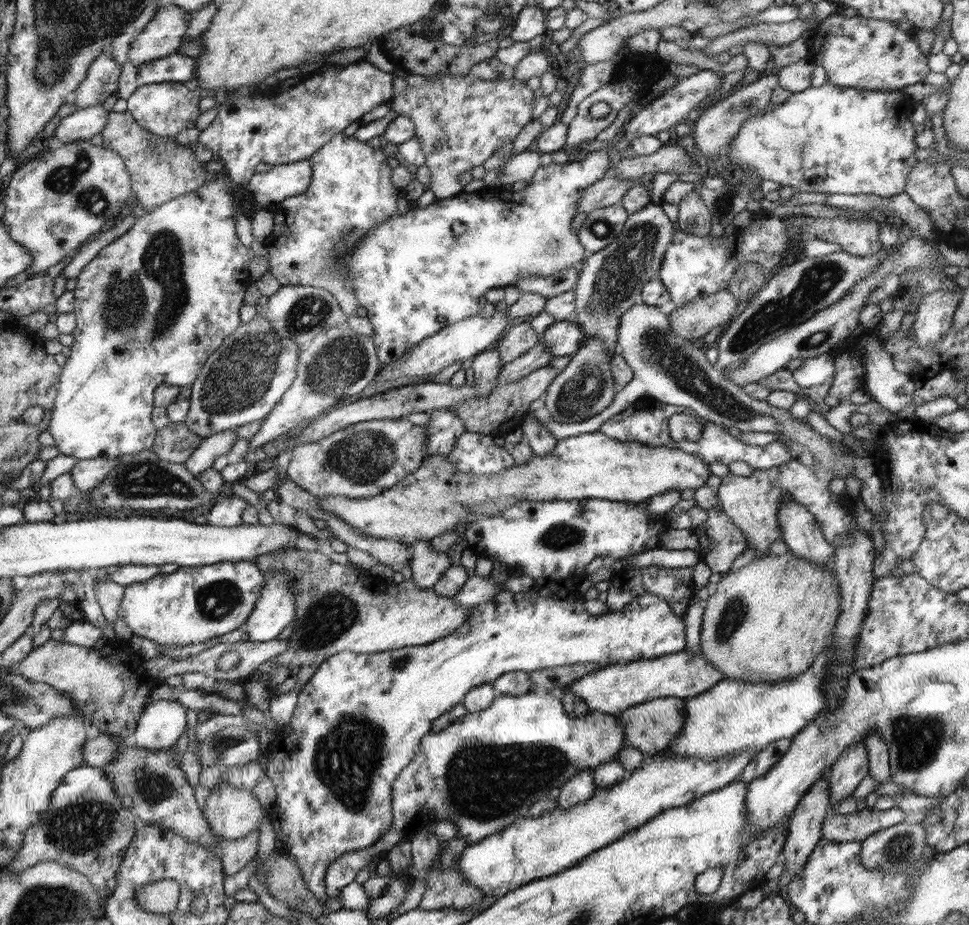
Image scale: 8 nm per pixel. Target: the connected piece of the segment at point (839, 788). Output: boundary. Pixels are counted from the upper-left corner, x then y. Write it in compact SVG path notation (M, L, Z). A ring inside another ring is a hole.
M863 739L862 743L848 747L832 763L828 773L830 806L836 806L843 798L852 795L868 774L868 751Z

